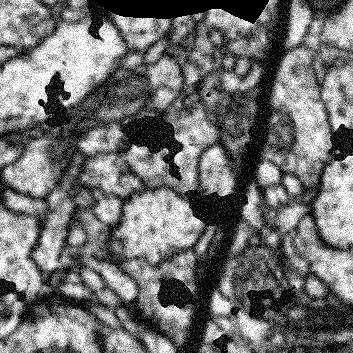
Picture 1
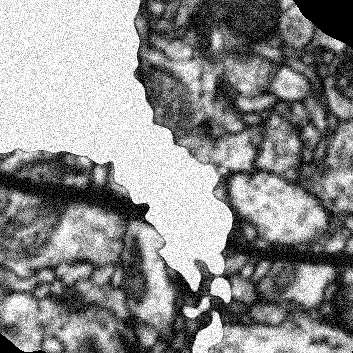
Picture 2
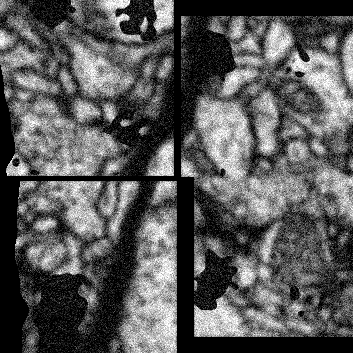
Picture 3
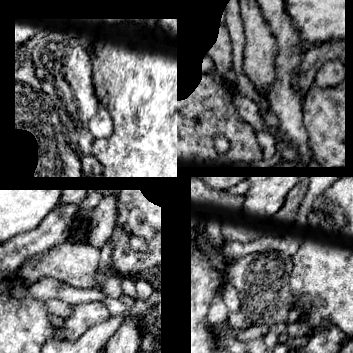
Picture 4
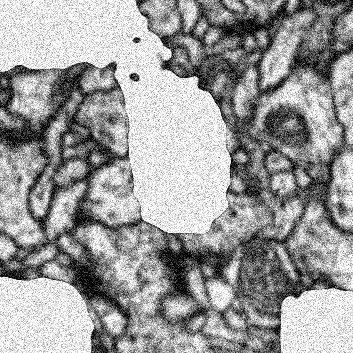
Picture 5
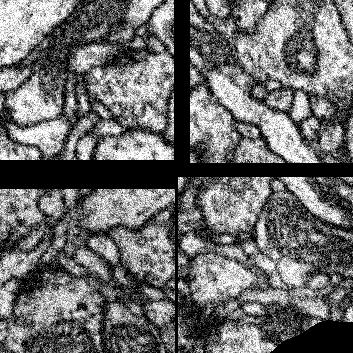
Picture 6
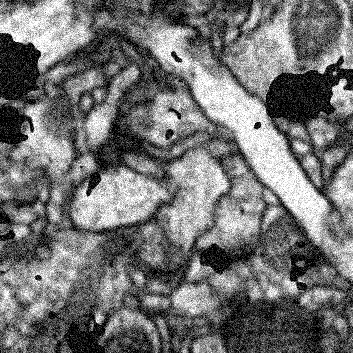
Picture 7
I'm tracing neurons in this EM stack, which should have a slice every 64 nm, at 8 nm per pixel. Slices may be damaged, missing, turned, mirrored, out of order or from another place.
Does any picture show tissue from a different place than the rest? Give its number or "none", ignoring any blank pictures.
none

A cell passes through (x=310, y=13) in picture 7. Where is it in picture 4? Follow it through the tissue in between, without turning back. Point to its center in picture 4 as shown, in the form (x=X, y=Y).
(x=351, y=211)

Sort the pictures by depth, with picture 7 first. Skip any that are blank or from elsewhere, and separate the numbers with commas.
7, 2, 6, 1, 5, 3, 4

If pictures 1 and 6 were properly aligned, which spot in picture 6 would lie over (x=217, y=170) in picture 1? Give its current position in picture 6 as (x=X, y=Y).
(x=206, y=101)

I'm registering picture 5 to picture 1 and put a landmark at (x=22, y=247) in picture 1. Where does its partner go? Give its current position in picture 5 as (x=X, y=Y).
(x=18, y=187)

